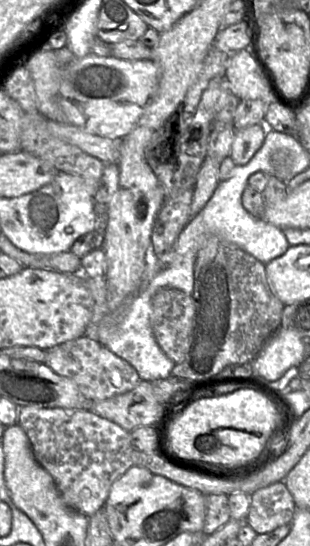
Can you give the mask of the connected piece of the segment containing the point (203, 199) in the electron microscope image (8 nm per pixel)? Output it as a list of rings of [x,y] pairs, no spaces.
[[[209,154],[206,155],[198,173],[192,201],[190,204],[190,220],[196,216],[209,201],[219,183],[219,160]]]

